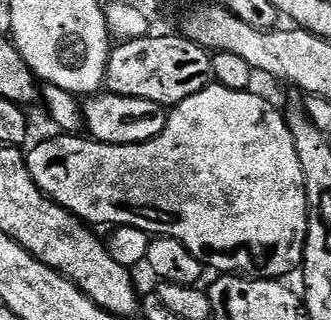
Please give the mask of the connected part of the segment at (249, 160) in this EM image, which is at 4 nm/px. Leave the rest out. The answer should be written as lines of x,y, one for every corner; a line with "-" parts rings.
221,84
206,86
196,96
188,96
180,105
169,111
164,132
147,142
140,144
108,144
96,142
89,136
59,133
59,138
50,138
39,146
31,145
28,150
28,165
32,180
56,204
60,204
70,214
76,215
91,227
106,225
107,228
131,226
142,229
146,234
160,238
175,238
202,262
203,267
210,266
214,272
225,272
239,276
257,276
271,280
282,280
299,269
302,265
302,253
306,247
306,233
310,210
306,206
306,185
300,168
300,156
296,156
296,144
292,140
292,132
288,128
283,111
277,110
270,102
265,102
258,94
250,94
246,90
229,90

